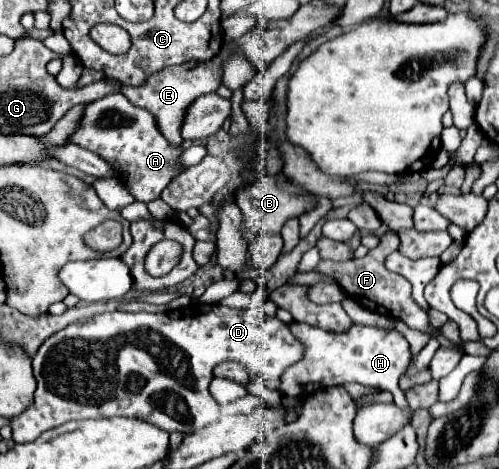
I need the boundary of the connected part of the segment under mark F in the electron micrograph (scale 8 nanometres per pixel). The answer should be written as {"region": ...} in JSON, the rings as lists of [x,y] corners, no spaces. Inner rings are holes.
{"region":[[[389,231],[381,237],[381,243],[375,249],[371,249],[363,259],[349,259],[349,261],[341,261],[341,263],[321,259],[319,265],[315,267],[315,271],[319,271],[325,277],[337,281],[341,285],[341,289],[349,297],[353,297],[357,303],[361,303],[363,307],[377,311],[381,315],[393,317],[393,319],[403,319],[411,329],[417,329],[417,331],[423,331],[423,333],[429,333],[429,335],[437,335],[437,331],[429,327],[427,313],[413,301],[411,283],[407,283],[405,277],[385,269],[385,255],[395,251],[395,247],[399,247],[399,237],[397,237],[397,233]]]}

